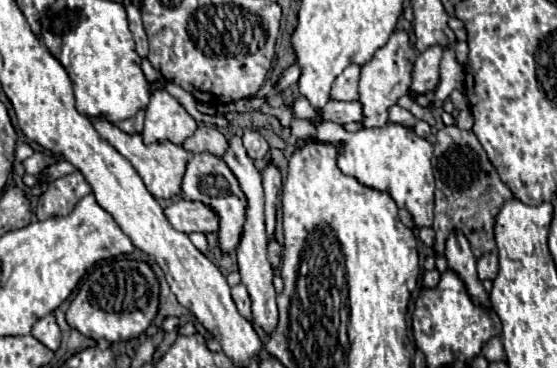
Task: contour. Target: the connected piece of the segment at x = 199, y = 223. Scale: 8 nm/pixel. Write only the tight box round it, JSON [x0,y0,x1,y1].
[165,198,219,234]

